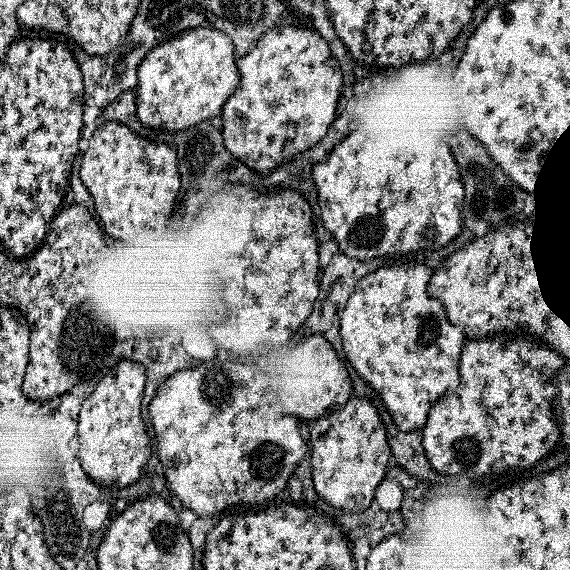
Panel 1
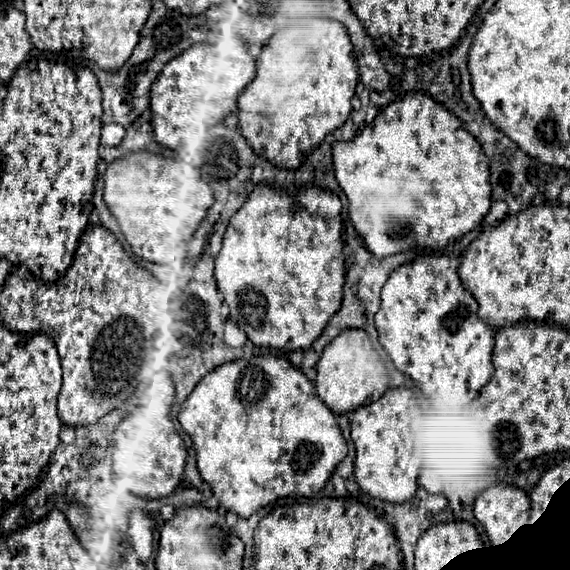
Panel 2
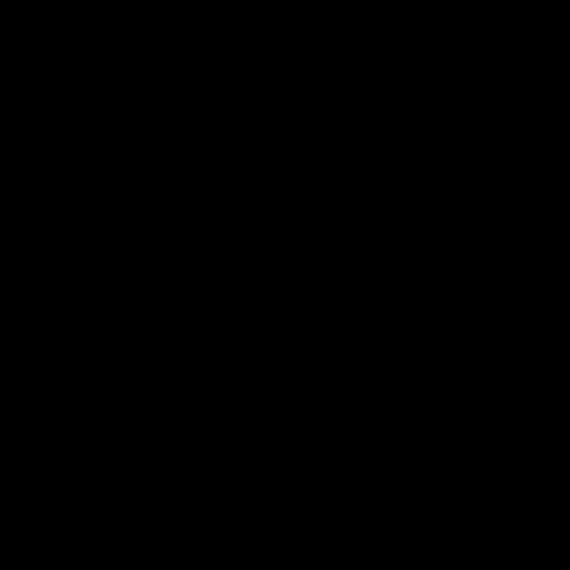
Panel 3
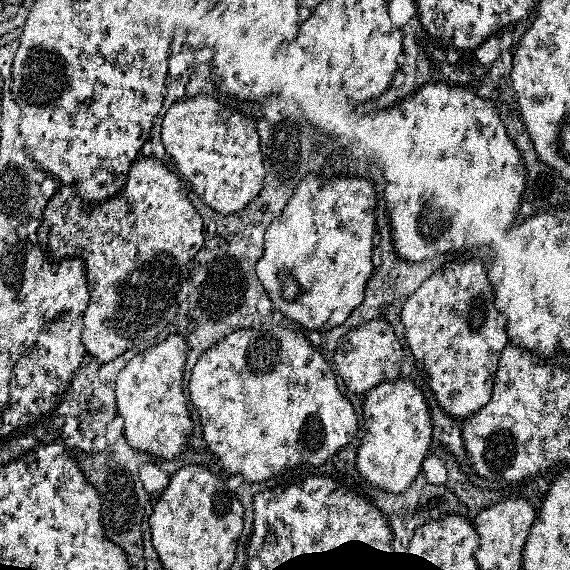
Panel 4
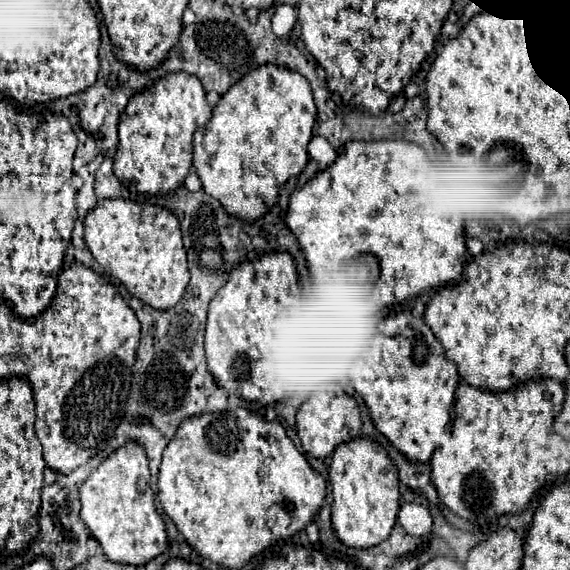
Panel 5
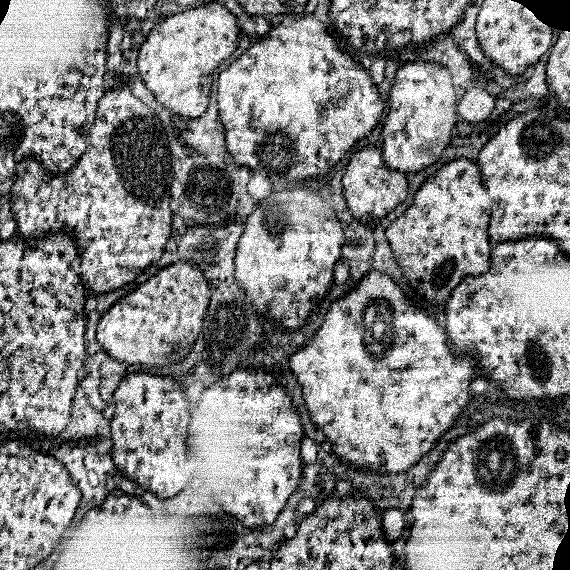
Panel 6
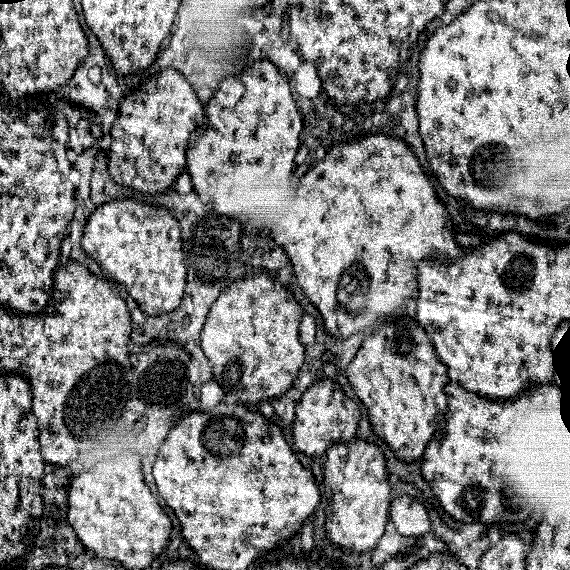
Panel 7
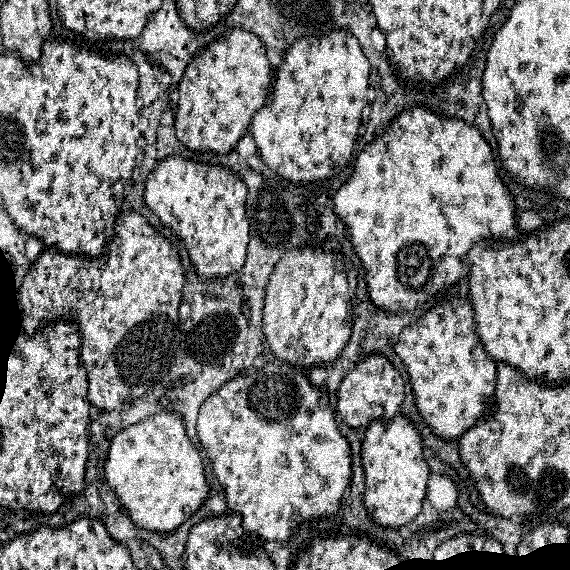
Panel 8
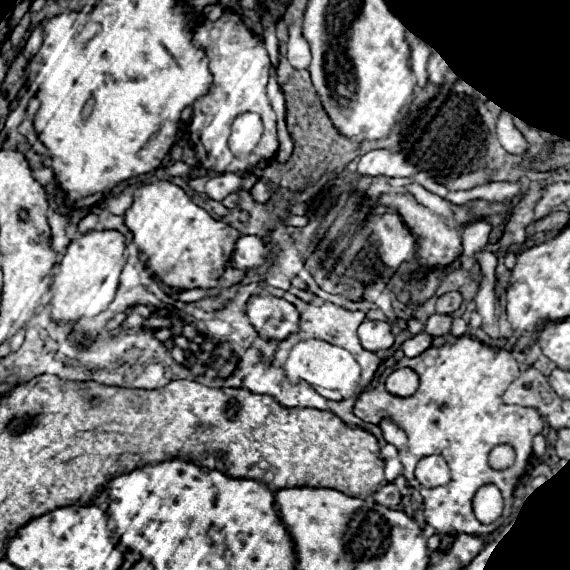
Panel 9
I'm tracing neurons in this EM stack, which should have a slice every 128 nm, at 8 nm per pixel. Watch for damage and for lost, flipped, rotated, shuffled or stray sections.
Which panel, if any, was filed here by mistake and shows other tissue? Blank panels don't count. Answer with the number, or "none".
9

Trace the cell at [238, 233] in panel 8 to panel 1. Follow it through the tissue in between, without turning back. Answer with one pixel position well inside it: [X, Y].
[137, 183]

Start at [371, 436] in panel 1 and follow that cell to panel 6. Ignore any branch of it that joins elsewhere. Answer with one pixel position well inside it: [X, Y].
[418, 128]

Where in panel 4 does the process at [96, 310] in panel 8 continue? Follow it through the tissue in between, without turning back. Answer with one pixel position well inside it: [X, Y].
[137, 246]

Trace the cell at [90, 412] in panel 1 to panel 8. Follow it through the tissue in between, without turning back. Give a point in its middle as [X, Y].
[153, 467]

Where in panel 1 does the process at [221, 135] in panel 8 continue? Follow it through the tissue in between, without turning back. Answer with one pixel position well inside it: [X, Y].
[186, 80]

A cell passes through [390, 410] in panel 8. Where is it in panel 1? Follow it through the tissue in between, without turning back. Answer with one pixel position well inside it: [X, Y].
[314, 382]

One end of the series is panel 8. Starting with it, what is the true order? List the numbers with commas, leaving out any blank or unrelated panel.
8, 7, 6, 5, 4, 2, 1

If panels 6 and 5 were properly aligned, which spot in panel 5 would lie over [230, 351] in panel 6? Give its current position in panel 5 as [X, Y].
[219, 236]

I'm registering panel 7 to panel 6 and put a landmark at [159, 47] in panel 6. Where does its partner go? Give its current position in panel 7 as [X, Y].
[89, 511]

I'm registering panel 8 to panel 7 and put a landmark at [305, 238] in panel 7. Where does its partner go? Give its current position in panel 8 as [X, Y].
[367, 201]

